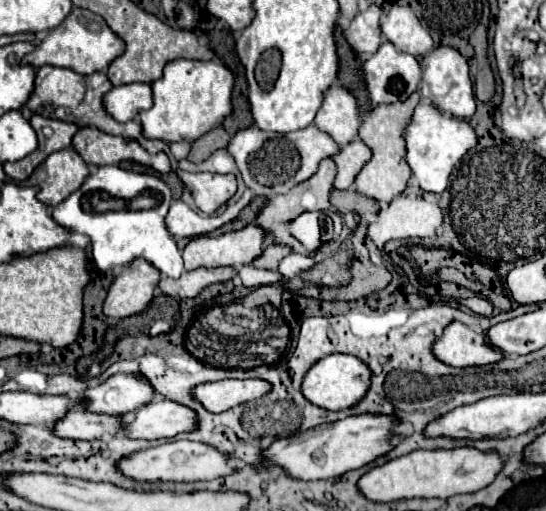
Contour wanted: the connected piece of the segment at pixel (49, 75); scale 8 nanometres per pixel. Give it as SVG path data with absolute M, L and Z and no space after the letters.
M39 67L37 69L37 77L35 77L35 91L31 93L27 107L41 115L41 117L49 117L49 119L61 119L67 123L75 123L77 127L95 127L99 131L105 131L109 135L121 135L127 139L137 139L145 151L149 153L157 153L157 151L165 151L171 157L169 151L169 143L165 141L151 141L147 137L143 137L141 125L139 121L127 121L127 123L119 123L115 121L103 107L103 95L107 91L111 91L111 81L105 73L91 73L91 75L81 75L75 73L71 69L59 69L59 67Z

